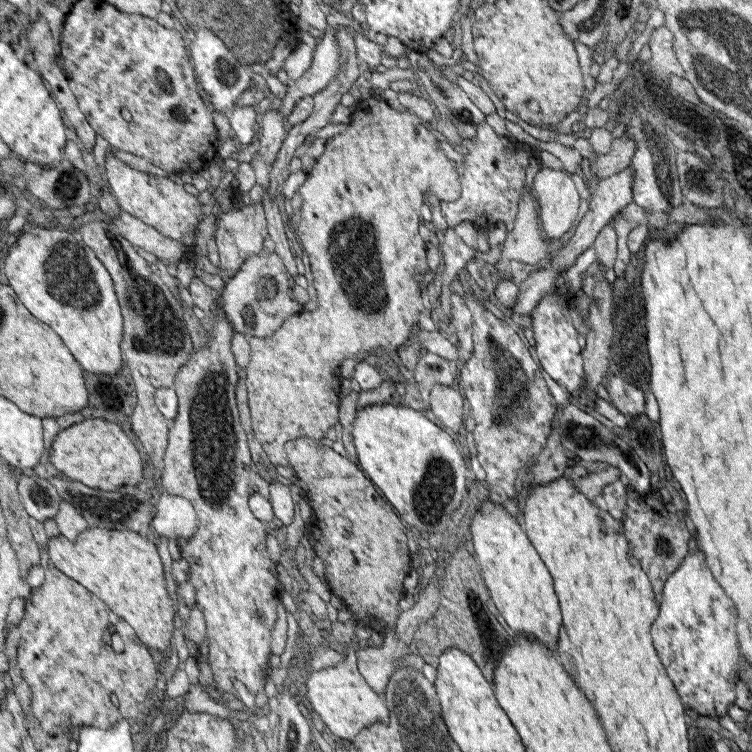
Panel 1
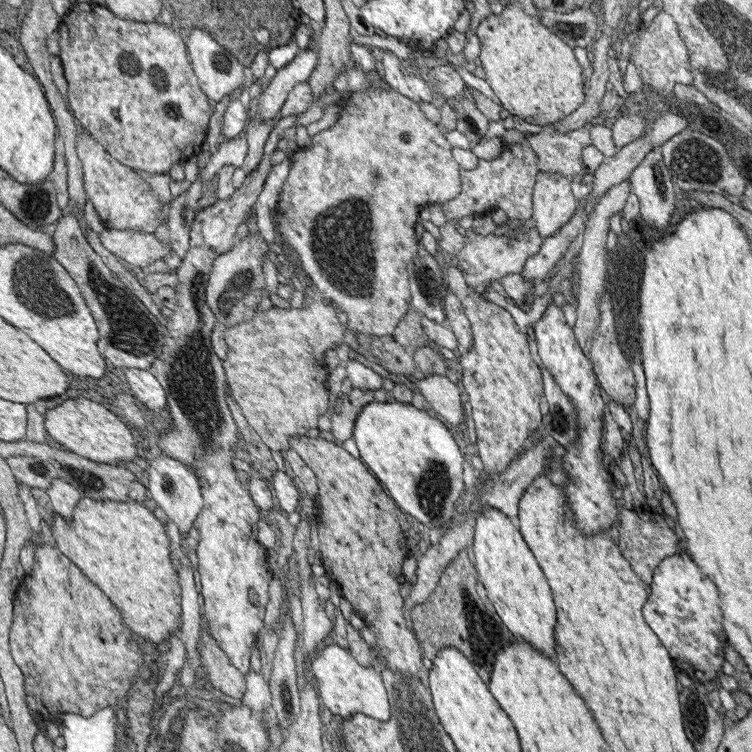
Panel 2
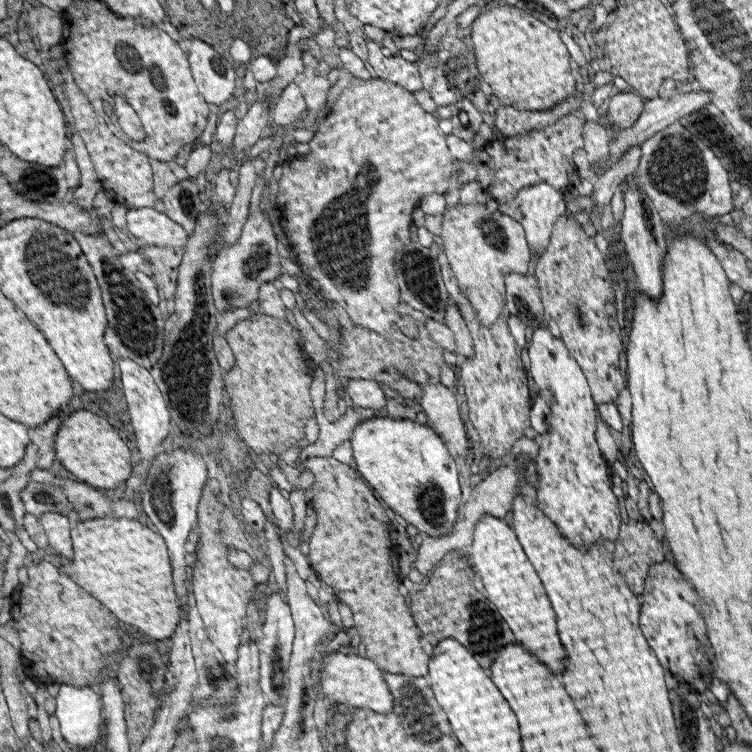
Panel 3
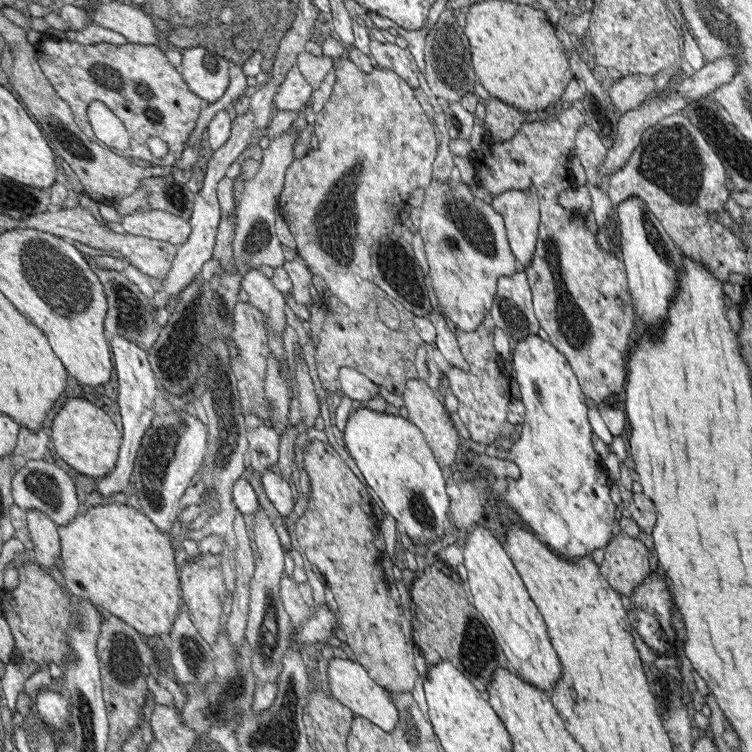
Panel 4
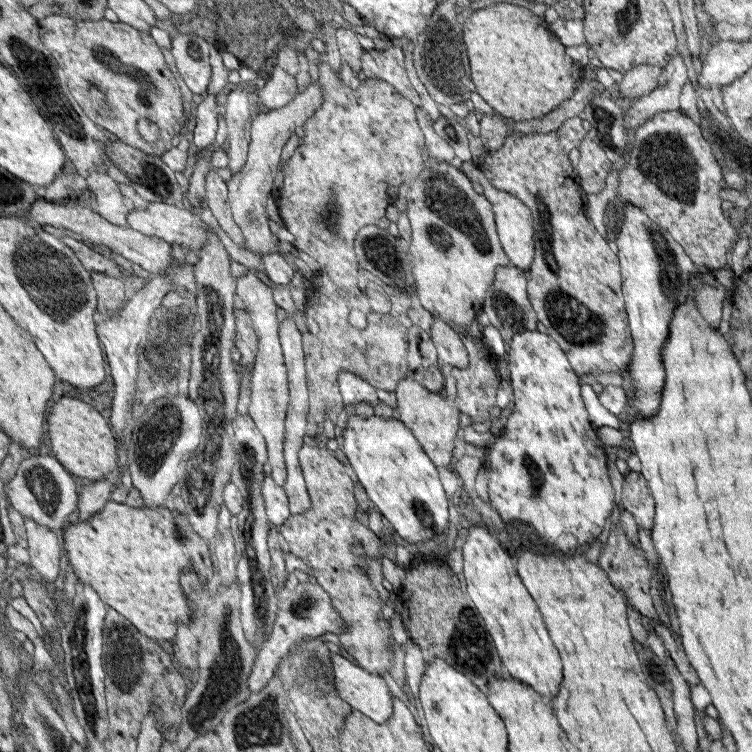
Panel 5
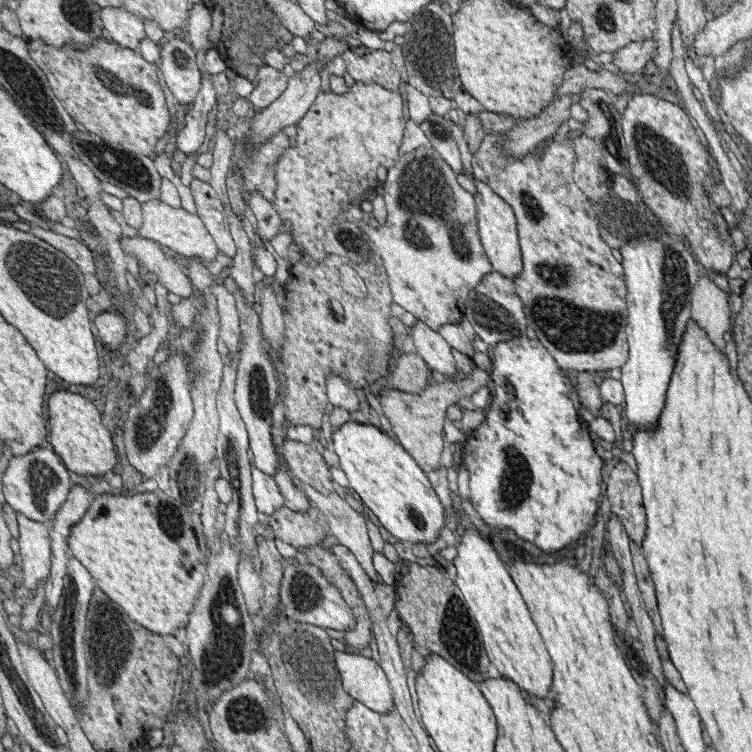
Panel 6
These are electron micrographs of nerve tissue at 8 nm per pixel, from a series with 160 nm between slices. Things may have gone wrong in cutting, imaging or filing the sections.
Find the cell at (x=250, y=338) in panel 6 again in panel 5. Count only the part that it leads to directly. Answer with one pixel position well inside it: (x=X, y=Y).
(x=270, y=385)

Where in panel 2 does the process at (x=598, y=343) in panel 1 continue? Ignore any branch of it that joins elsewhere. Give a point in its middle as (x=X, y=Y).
(x=593, y=268)

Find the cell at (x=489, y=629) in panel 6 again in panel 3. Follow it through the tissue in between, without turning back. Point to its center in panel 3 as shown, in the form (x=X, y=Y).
(x=511, y=581)

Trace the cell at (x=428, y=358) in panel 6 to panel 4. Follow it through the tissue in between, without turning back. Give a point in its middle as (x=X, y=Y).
(x=445, y=341)

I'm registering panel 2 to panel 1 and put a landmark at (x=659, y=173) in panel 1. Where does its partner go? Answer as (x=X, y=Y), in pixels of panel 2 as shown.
(x=660, y=162)

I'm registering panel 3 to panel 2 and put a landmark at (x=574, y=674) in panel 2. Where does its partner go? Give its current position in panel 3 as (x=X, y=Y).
(x=578, y=680)

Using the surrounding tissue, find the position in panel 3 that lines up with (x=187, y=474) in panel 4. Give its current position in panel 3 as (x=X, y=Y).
(x=190, y=489)

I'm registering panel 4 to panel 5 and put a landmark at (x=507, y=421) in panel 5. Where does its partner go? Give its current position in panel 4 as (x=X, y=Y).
(x=503, y=427)

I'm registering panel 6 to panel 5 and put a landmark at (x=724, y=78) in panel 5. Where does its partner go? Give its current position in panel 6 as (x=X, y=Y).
(x=718, y=67)

